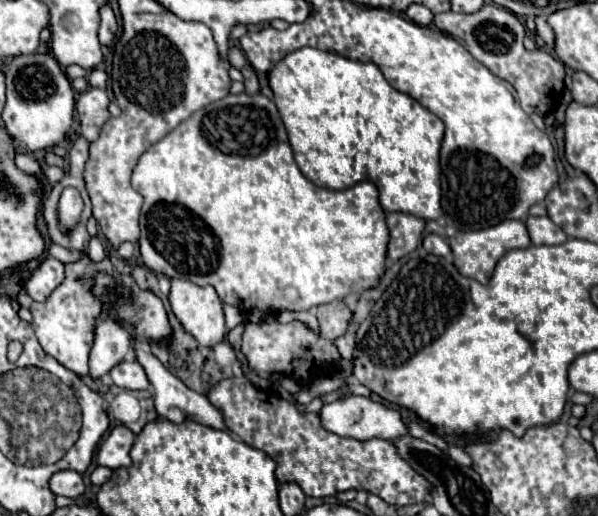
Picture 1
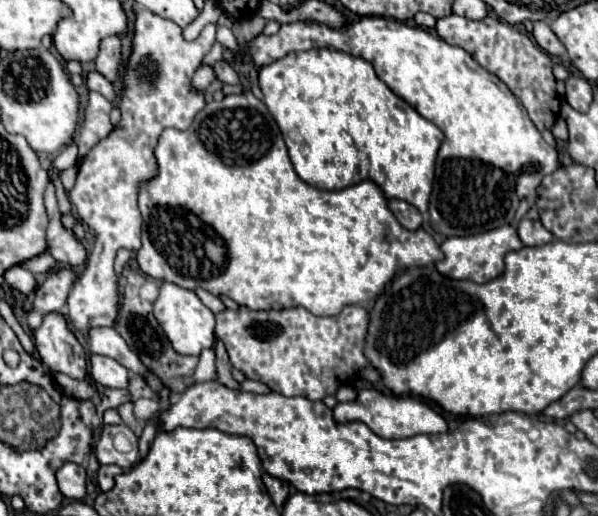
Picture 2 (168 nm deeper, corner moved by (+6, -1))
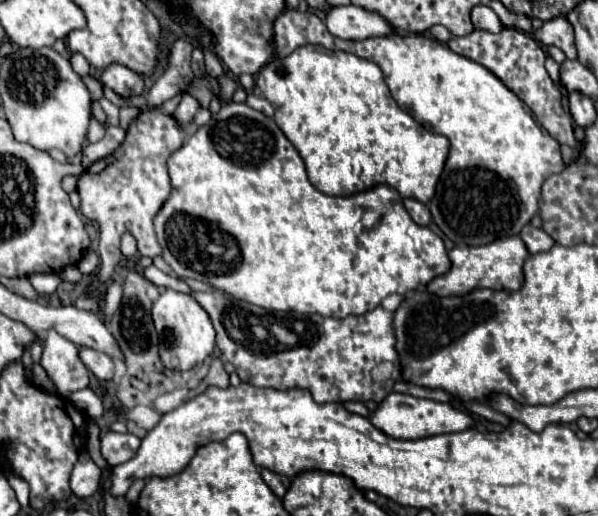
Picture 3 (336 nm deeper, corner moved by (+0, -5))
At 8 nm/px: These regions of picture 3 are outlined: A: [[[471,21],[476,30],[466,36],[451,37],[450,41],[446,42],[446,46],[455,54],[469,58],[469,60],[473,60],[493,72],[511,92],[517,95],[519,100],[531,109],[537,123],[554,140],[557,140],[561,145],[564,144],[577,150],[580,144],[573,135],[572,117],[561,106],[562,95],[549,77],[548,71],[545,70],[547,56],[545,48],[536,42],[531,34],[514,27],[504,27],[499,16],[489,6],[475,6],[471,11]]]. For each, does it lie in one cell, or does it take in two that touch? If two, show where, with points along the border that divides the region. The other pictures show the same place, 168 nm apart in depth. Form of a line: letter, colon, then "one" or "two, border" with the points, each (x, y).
A: two, border (504, 27), (496, 33), (486, 29), (476, 30)

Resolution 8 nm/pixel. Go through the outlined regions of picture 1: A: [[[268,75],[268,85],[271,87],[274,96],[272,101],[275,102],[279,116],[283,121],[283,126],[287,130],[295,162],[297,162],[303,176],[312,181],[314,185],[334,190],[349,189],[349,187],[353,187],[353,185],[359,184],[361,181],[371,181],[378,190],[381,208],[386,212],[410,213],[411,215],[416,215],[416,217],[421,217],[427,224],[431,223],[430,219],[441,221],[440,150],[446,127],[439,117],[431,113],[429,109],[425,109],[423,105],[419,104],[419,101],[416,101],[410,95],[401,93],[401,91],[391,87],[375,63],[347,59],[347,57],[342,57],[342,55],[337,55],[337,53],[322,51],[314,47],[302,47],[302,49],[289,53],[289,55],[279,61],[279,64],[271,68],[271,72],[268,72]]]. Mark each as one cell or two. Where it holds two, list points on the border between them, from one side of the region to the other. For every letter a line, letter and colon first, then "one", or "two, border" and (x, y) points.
A: one

